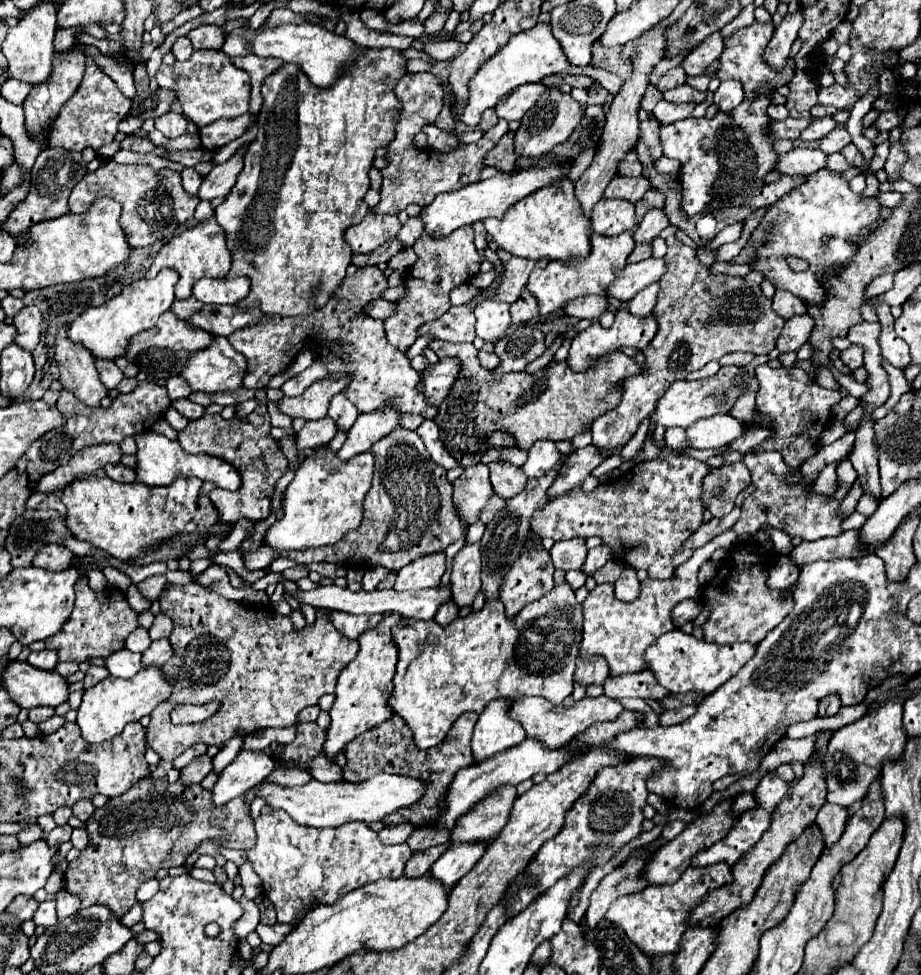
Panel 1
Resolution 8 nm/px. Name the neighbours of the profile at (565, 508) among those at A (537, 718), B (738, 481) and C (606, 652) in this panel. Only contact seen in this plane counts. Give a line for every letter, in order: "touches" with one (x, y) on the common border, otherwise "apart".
A: apart
B: touches (703, 490)
C: touches (674, 571)

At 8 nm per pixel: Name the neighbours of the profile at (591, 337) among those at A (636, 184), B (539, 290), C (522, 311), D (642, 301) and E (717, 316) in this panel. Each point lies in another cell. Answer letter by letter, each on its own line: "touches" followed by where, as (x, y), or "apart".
A: apart
B: apart
C: apart
D: touches (636, 316)
E: touches (655, 332)

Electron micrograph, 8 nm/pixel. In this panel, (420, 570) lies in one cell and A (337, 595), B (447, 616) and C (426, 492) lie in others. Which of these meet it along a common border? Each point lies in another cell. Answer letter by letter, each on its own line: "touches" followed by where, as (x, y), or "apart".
A: touches (415, 589)
B: apart
C: touches (417, 558)

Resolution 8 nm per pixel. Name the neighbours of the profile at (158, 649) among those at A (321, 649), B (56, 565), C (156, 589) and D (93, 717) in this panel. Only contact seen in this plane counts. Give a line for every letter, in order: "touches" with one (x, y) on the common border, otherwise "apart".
A: touches (172, 651)
B: apart
C: apart
D: touches (151, 666)

